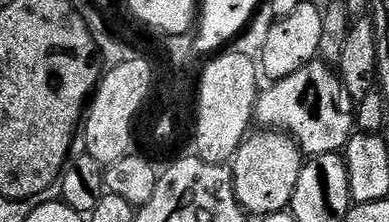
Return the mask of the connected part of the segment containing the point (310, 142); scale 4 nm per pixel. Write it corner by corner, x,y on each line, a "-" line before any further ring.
321,62
308,63
291,73
291,77
270,82
269,88
266,91
264,88
257,96
256,122
261,122
262,128
289,135
309,157
344,152
357,126
355,100
347,93
336,70

